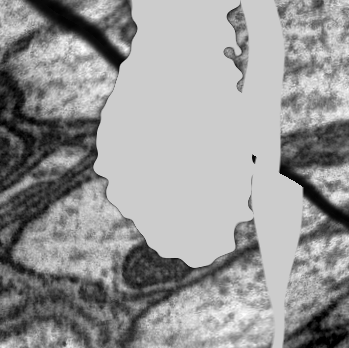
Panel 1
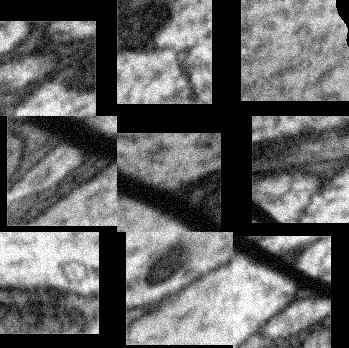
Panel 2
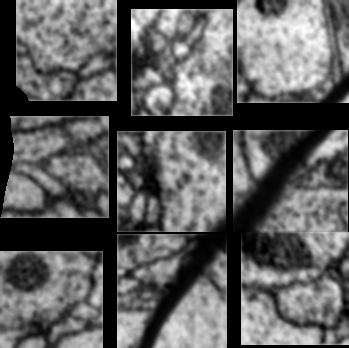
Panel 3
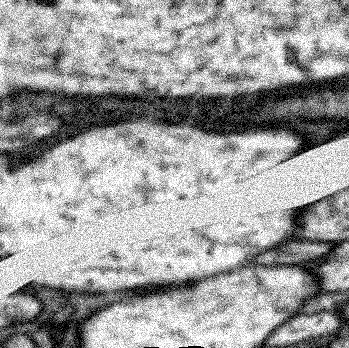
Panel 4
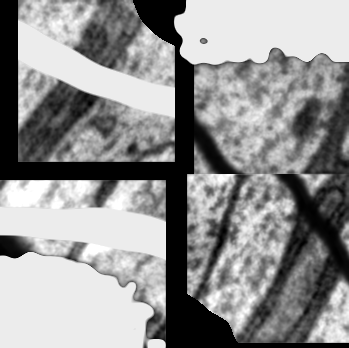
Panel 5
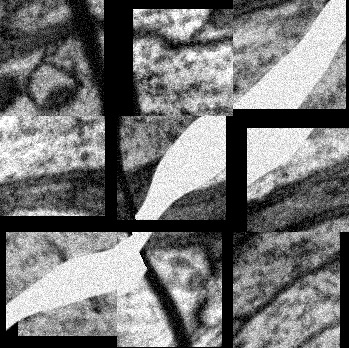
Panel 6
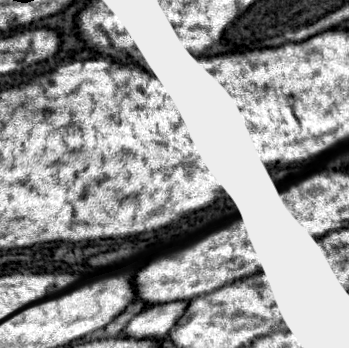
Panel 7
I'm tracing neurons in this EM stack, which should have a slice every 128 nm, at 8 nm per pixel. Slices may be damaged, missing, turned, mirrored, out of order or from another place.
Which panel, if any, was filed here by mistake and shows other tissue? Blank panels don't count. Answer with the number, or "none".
3

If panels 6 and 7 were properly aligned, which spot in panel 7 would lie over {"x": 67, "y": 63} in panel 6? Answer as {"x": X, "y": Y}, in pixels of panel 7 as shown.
{"x": 61, "y": 97}

